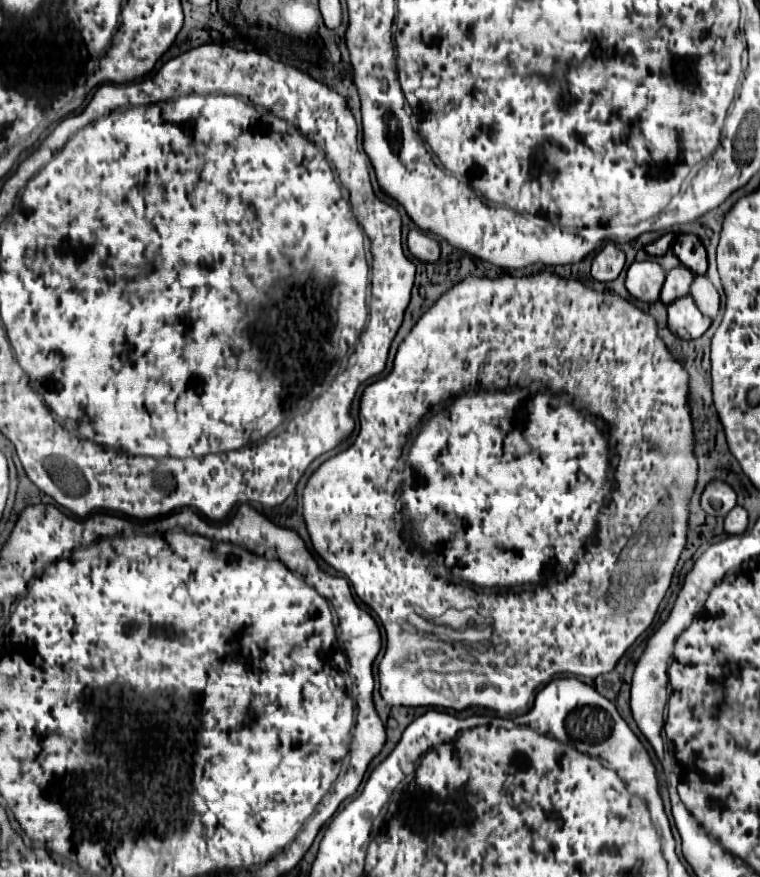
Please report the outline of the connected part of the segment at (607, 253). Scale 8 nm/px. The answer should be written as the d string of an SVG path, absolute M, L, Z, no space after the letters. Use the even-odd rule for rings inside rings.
M609 242L593 258L591 276L595 280L599 280L599 282L611 282L611 280L615 280L621 274L623 266L625 266L625 254L615 244Z

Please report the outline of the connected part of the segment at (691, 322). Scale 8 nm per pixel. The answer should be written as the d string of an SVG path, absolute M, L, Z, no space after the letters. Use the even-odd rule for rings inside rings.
M687 294L669 304L669 330L683 340L699 338L711 326L711 318L705 316L695 300Z

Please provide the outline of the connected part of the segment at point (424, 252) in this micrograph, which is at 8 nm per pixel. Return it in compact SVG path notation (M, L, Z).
M411 228L407 236L407 244L409 244L409 252L423 262L435 262L439 258L441 252L439 242L419 228Z

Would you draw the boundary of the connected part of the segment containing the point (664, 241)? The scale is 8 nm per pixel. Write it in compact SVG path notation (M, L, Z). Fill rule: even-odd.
M663 234L663 236L657 238L655 242L647 244L647 246L645 246L645 252L651 254L651 256L663 256L663 254L673 246L673 240L675 240L675 234Z

